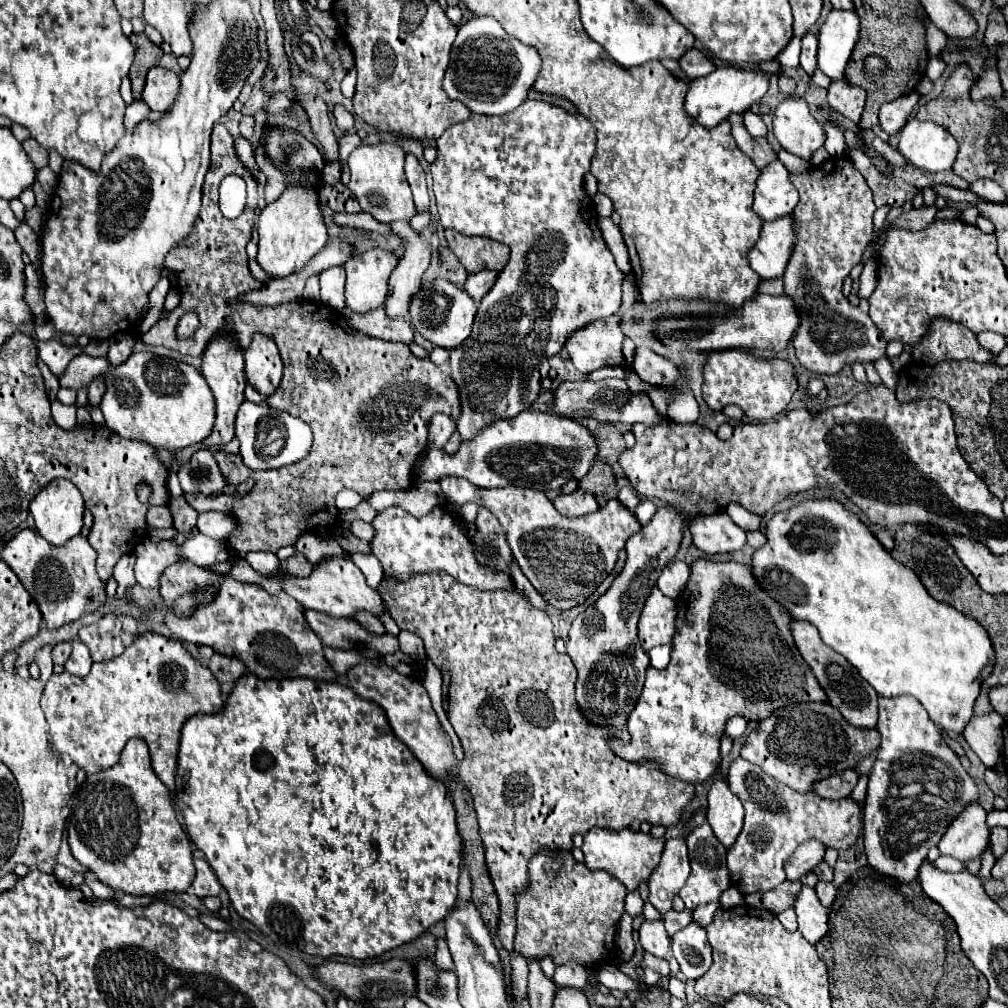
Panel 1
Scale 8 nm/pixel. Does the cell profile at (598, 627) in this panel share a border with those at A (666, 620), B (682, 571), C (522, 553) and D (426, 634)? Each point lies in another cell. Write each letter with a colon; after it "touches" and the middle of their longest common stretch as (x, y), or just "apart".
A: touches (638, 620)
B: touches (662, 570)
C: touches (632, 536)
D: touches (577, 701)

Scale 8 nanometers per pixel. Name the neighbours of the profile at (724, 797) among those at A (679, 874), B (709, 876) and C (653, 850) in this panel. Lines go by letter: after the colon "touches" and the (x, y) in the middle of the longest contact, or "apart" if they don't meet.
A: apart
B: touches (718, 840)
C: apart

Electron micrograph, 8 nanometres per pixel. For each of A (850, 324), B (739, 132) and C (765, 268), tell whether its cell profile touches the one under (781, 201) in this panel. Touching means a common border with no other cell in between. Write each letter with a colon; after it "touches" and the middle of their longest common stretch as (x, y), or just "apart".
A: touches (797, 190)
B: touches (769, 162)
C: touches (776, 218)

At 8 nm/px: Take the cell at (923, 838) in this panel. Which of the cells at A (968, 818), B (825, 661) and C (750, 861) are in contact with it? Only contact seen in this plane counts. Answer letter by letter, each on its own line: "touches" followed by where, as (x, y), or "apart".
A: touches (952, 821)
B: touches (877, 712)
C: touches (862, 820)

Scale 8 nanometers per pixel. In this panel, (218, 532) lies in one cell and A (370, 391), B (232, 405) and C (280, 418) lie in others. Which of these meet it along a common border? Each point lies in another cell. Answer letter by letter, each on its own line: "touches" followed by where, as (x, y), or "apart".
A: touches (236, 526)
B: apart
C: apart

